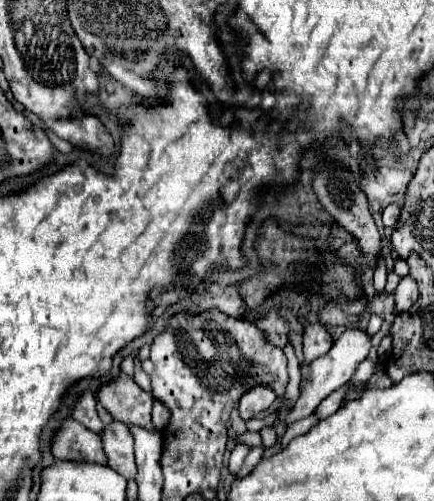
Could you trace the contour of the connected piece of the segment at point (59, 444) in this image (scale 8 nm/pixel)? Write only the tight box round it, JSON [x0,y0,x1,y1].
[51,420,107,464]

